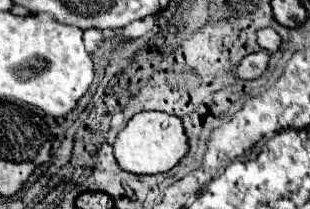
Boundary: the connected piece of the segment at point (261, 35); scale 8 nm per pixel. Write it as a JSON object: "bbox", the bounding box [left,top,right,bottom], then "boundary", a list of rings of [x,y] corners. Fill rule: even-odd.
{"bbox":[258,27,280,53],"boundary":[[[264,27],[258,31],[258,45],[270,53],[274,53],[280,45],[280,35],[272,27]]]}

